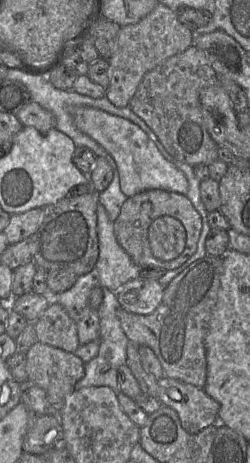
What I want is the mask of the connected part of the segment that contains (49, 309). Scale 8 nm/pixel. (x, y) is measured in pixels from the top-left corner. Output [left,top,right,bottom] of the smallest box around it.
[34,300,80,353]

